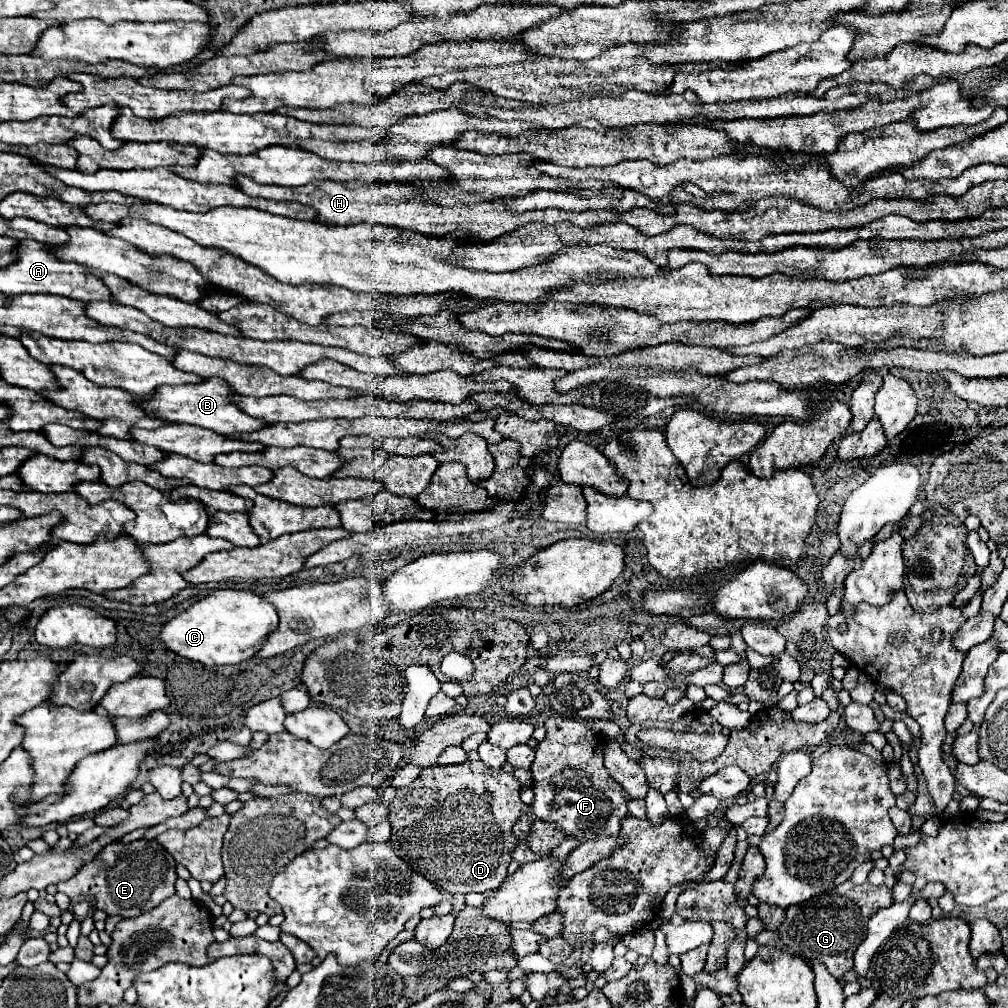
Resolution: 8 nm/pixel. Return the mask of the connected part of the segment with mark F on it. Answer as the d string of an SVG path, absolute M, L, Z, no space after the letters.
M551 716L545 722L547 736L535 748L533 772L533 804L535 818L555 824L565 836L581 842L601 836L619 836L621 818L627 814L627 794L609 776L603 766L603 746L587 726L587 720L569 720Z

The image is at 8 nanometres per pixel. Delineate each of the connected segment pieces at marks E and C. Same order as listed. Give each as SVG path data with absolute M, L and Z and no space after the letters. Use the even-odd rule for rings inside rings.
M135 840L131 844L113 842L85 864L71 880L59 882L57 890L75 896L95 896L97 908L107 916L133 918L153 910L161 900L175 894L175 860L157 840Z
M215 590L165 622L159 638L167 650L183 658L207 666L221 666L249 660L273 628L277 628L277 612L261 596L243 590Z

